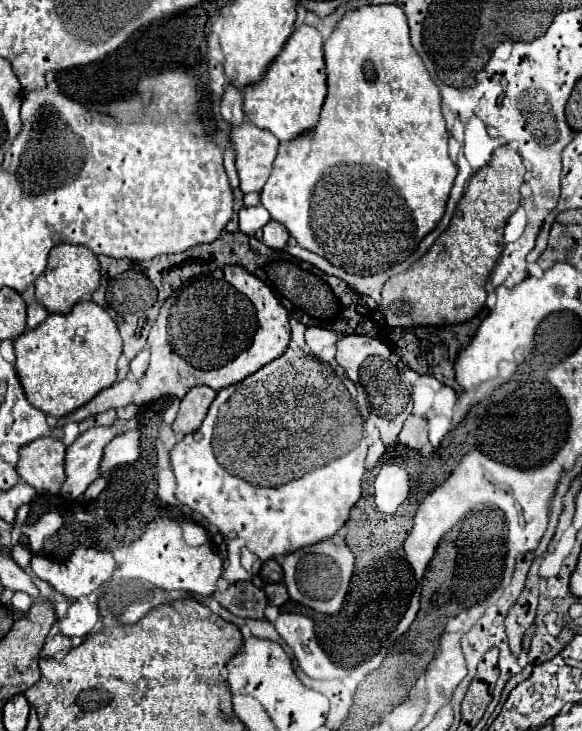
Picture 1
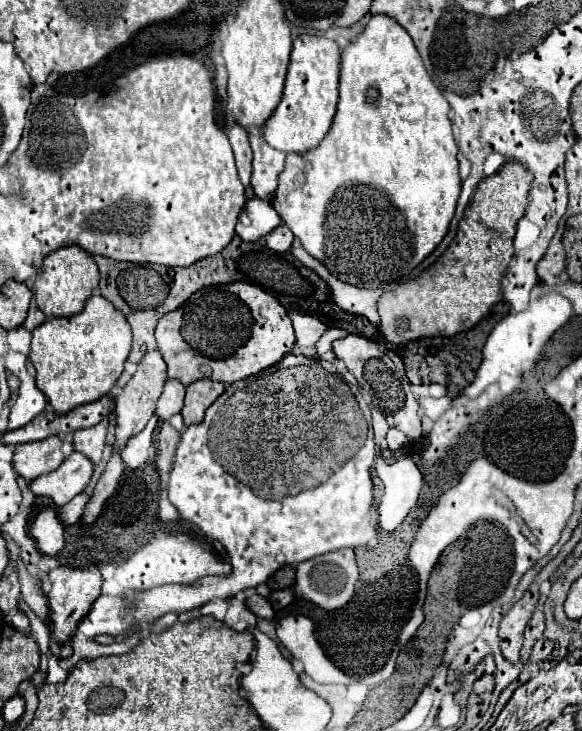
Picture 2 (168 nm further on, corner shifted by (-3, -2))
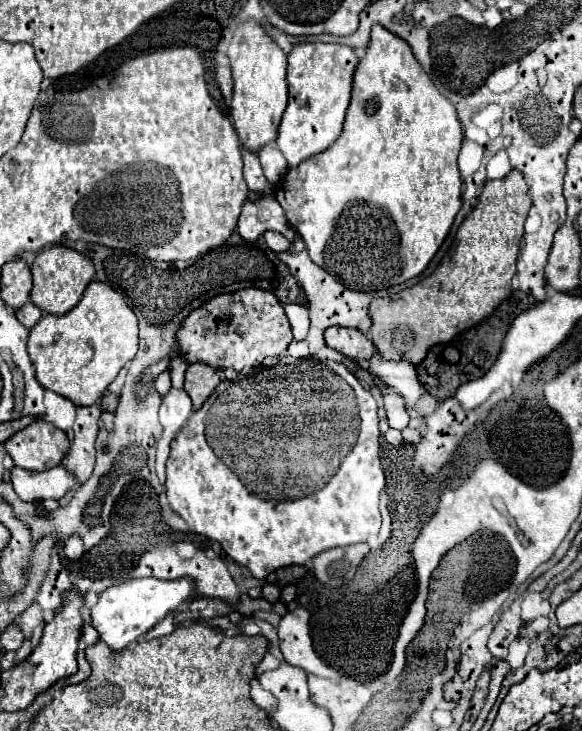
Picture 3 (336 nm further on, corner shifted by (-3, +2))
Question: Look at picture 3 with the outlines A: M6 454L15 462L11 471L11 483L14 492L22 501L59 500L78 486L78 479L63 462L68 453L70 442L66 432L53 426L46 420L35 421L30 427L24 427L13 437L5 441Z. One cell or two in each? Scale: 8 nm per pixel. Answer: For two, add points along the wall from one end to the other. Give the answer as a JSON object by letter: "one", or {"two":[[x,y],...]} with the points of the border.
{"A":{"two":[[62,463],[42,471],[15,466]]}}

